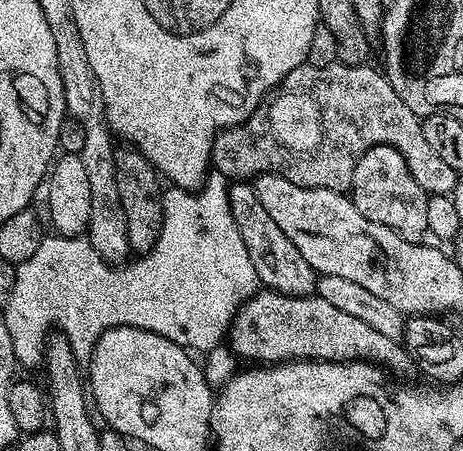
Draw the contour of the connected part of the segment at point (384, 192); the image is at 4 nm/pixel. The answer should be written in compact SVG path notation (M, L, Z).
M379 144L362 154L358 166L354 166L350 197L363 217L389 227L406 242L421 243L425 239L424 235L428 232L430 197L422 190L414 174L410 174L406 158L402 158L402 154L394 146Z

